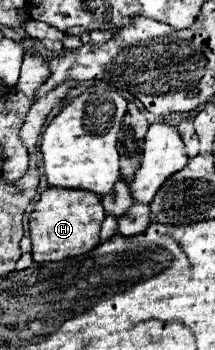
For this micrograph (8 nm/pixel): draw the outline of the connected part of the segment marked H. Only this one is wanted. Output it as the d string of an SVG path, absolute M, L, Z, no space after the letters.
M48 188L34 204L34 212L28 218L34 262L58 262L90 252L100 244L100 226L104 218L102 200L92 192Z

